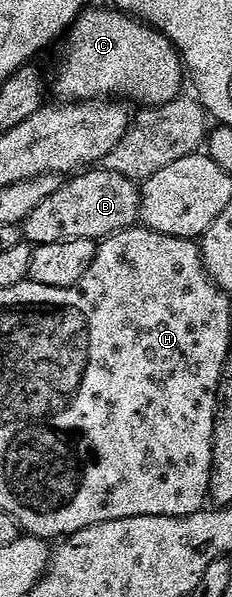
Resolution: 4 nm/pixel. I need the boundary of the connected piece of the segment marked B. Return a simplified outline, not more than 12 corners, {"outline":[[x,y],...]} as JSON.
{"outline":[[72,176],[23,222],[36,247],[98,243],[141,221],[138,182]]}

